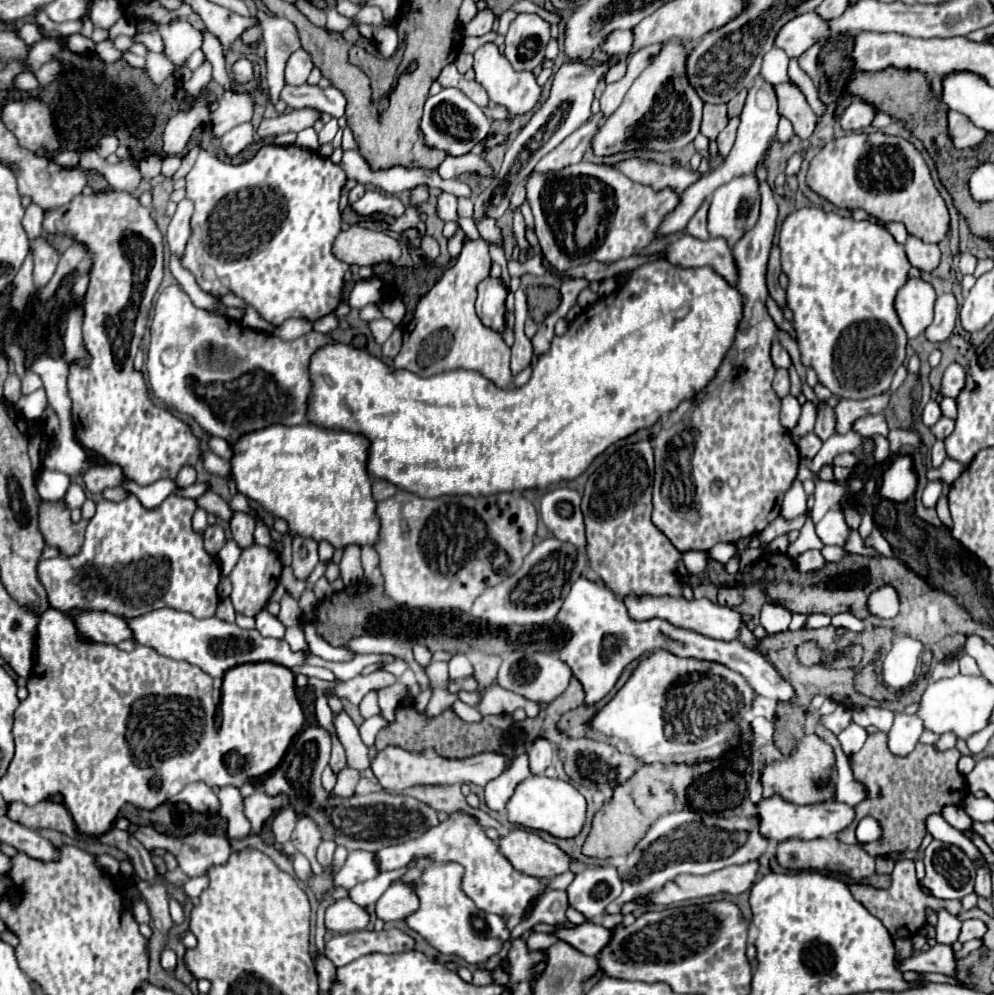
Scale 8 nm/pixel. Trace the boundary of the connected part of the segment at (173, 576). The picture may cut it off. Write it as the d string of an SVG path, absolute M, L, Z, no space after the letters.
M129 493L123 501L105 501L105 499L99 501L97 511L87 525L81 553L75 557L59 555L55 559L41 559L37 563L37 579L47 591L49 605L59 611L67 611L67 607L111 611L113 615L119 617L135 617L153 609L171 607L177 611L187 611L193 617L213 617L215 607L219 603L217 585L221 579L221 569L217 559L213 559L205 551L201 533L193 531L191 527L191 517L195 509L197 509L195 499L187 499L177 493L171 493L161 503L161 507L153 511L143 509L141 501L133 493Z

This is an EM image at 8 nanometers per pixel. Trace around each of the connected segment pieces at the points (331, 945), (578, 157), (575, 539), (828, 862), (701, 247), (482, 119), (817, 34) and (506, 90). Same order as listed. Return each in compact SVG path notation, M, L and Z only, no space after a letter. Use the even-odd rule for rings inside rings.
M401 929L383 931L353 931L345 935L335 935L325 945L325 955L335 967L347 965L369 953L403 953L415 949L415 939Z
M603 113L591 115L585 125L581 125L575 133L571 133L563 143L559 143L551 153L547 153L537 165L535 173L547 173L547 171L559 171L563 167L575 165L583 161L583 155L591 149L591 141L599 133L599 129L605 125L607 117Z
M557 487L541 499L541 519L553 537L585 547L585 525L581 517L581 495L569 487Z
M827 837L827 839L811 839L811 841L803 841L803 839L787 839L777 843L777 853L775 853L777 861L785 867L785 869L815 869L815 871L835 871L835 873L843 873L847 877L851 877L853 881L861 881L869 875L875 873L875 857L872 857L857 845L845 845L841 843L837 837Z
M685 235L677 239L667 249L667 261L681 267L713 267L715 273L719 273L731 287L737 287L739 273L737 263L733 257L733 249L723 237L713 237L707 241L701 241L697 237Z
M441 89L439 95L429 97L425 103L421 131L425 133L425 141L429 147L447 151L451 155L465 155L471 151L473 145L477 145L489 135L491 123L485 111L479 105L475 105L469 97L465 97L459 89Z
M807 13L791 19L791 23L787 23L783 31L779 31L775 45L785 49L789 57L799 57L815 41L827 41L829 37L833 35L823 19L817 13Z
M485 43L475 51L475 63L473 69L477 73L477 81L487 89L487 95L493 103L505 105L515 115L525 115L533 111L539 105L541 99L541 87L535 81L533 73L519 73L507 63L507 57L499 53L499 47L495 43Z

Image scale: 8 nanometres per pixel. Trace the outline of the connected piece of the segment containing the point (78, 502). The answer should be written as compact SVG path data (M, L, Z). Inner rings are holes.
M71 483L69 485L69 489L67 489L67 493L63 495L63 503L69 507L69 509L79 509L81 505L83 505L83 501L85 501L87 497L85 497L85 491L83 491L83 487L79 487L79 485L75 485L75 483Z

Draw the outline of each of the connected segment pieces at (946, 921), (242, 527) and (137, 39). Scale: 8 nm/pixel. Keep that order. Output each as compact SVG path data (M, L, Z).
M941 909L939 911L939 921L937 921L937 927L935 927L935 931L937 931L935 939L939 943L953 945L957 941L957 937L959 937L961 926L962 922L955 915L951 915L947 909Z
M243 511L233 513L231 533L233 533L233 539L239 543L239 547L249 547L253 543L253 529L255 529L255 521L249 513L243 513Z
M143 33L143 35L135 35L133 37L133 43L143 43L149 51L155 51L155 53L161 53L163 51L163 41L159 37L159 33Z

